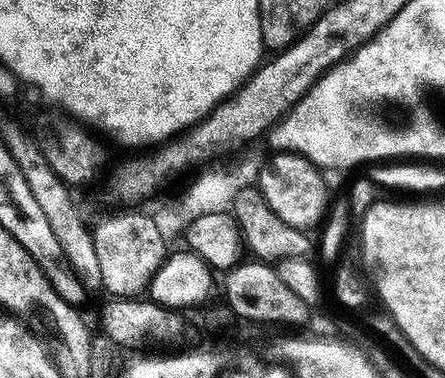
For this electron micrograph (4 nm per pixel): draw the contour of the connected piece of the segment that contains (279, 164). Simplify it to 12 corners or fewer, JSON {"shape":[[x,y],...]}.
{"shape":[[296,152],[260,165],[256,187],[287,226],[331,205],[322,169]]}

